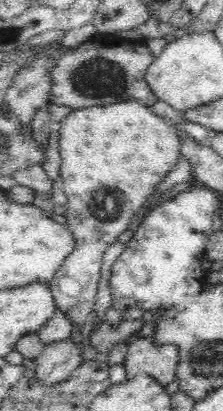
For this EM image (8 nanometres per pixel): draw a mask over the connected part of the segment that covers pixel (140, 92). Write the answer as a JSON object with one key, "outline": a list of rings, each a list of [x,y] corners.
{"outline":[[[95,35],[57,59],[51,69],[50,103],[68,105],[72,109],[105,106],[136,100],[145,106],[157,101],[145,80],[145,73],[155,56],[142,40],[125,40],[119,35]]]}

